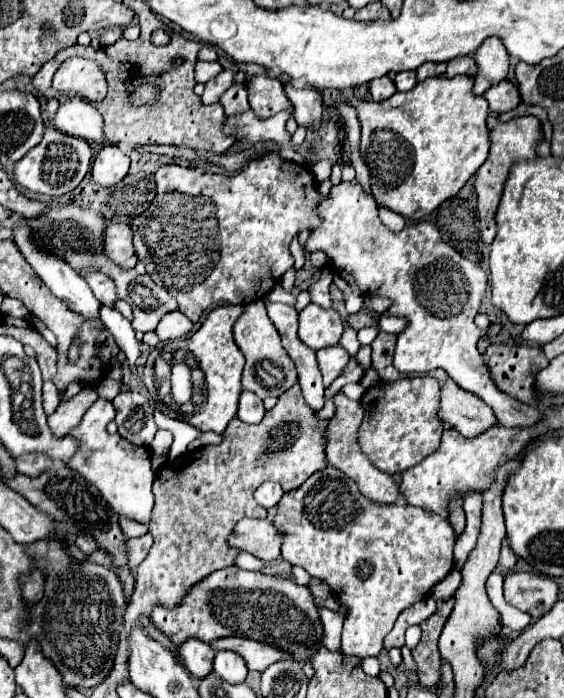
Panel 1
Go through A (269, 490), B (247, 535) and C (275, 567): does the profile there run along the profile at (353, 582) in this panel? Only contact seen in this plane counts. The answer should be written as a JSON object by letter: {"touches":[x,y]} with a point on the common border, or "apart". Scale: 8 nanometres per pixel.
{"A":{"touches":[279,499]},"B":{"touches":[280,537]},"C":{"touches":[287,561]}}

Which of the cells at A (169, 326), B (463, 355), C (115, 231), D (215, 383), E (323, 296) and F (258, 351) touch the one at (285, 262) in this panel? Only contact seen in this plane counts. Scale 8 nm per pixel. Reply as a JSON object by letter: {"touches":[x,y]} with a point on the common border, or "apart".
{"A":{"touches":[186,316]},"B":{"touches":[318,215]},"C":{"touches":[133,243]},"D":{"touches":[227,303]},"E":"apart","F":{"touches":[252,302]}}

